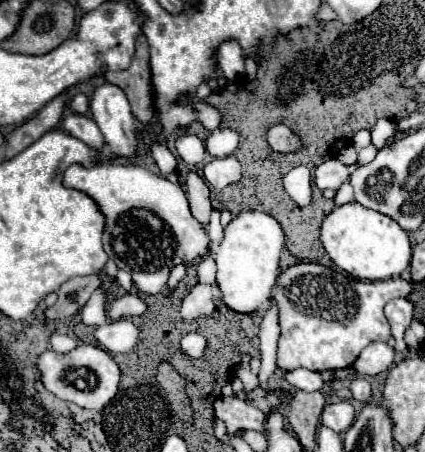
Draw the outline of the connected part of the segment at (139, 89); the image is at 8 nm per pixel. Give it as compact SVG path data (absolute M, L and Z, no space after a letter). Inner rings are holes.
M141 34L137 38L137 52L133 62L123 72L105 72L107 82L119 86L129 98L133 116L147 128L153 126L153 100L151 100L151 74L149 74L149 44Z

